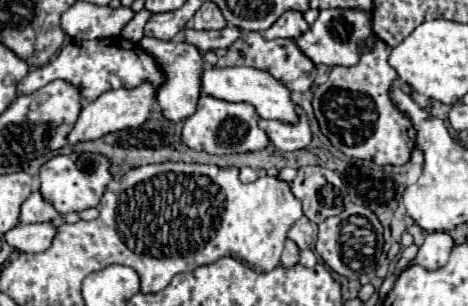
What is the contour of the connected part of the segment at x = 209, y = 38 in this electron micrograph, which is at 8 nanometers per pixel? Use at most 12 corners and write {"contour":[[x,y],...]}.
{"contour":[[228,25],[220,31],[182,29],[184,41],[200,51],[228,49],[240,29]]}

